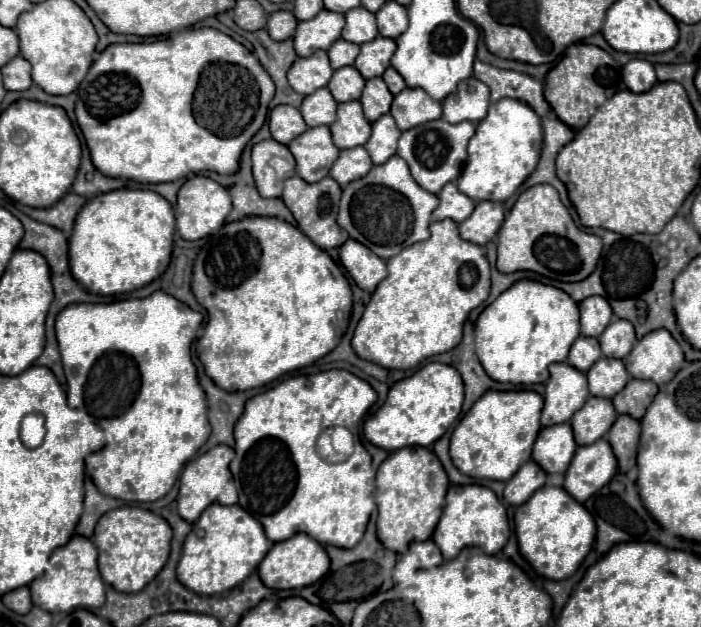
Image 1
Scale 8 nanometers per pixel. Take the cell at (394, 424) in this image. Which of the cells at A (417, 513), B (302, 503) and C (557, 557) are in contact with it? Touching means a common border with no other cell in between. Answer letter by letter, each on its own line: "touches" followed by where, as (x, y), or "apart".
A: touches (411, 446)
B: touches (360, 427)
C: apart

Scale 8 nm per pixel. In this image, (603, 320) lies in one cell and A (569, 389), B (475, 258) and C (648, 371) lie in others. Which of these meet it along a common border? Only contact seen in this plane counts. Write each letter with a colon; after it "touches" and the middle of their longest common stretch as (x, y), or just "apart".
A: apart
B: apart
C: apart

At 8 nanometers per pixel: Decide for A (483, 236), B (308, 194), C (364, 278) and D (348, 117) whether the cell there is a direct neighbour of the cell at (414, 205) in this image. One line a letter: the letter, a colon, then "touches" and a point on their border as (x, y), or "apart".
A: apart
B: touches (337, 214)
C: touches (368, 247)
D: apart

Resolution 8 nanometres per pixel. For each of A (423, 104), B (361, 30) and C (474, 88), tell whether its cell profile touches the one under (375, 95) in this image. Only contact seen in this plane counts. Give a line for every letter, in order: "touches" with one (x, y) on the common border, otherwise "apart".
A: touches (391, 103)
B: apart
C: apart

